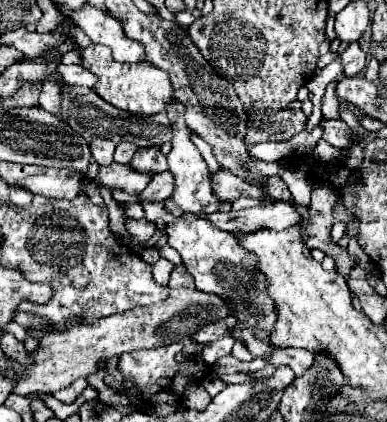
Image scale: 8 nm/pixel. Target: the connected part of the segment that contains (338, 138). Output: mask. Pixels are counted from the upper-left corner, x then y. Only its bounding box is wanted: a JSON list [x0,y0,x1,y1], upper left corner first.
[319,120,351,150]

